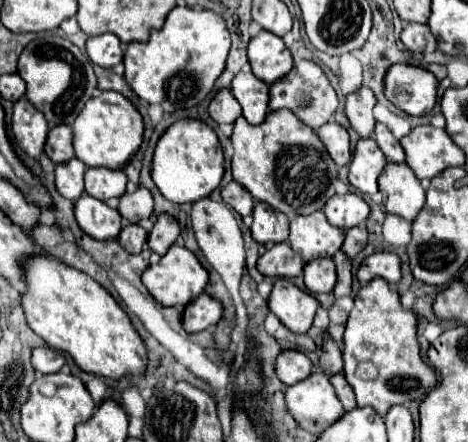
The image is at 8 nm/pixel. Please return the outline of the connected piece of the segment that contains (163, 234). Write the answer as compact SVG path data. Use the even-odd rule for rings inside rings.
M163 213L163 215L157 217L155 227L149 233L147 245L149 245L151 251L155 251L159 255L165 255L167 249L177 241L177 237L179 237L179 223L171 215Z

